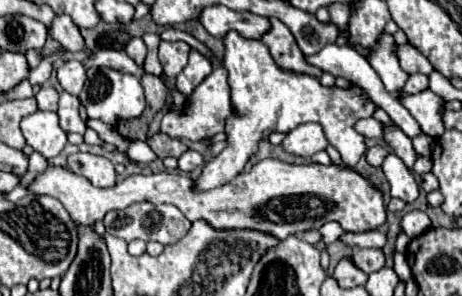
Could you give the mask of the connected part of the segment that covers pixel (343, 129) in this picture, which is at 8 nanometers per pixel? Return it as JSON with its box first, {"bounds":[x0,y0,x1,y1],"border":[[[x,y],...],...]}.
{"bounds":[194,30,378,192],"border":[[[230,30],[224,38],[224,68],[228,70],[228,84],[232,88],[234,114],[226,122],[228,146],[220,156],[212,158],[202,174],[194,180],[194,190],[204,192],[228,184],[236,174],[244,170],[248,158],[254,156],[258,142],[272,132],[290,132],[302,122],[316,122],[324,128],[328,142],[340,152],[346,166],[356,166],[362,154],[366,152],[366,138],[356,132],[356,122],[370,118],[378,106],[372,98],[356,84],[352,88],[322,86],[316,76],[284,72],[272,60],[268,48],[254,38],[244,38],[238,32]]]}

